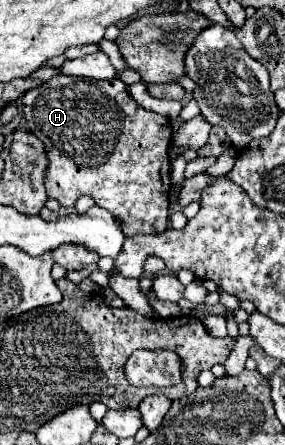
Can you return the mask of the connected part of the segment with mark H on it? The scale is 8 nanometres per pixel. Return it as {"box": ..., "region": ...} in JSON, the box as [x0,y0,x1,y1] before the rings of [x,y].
{"box":[21,76,173,236],"region":[[[53,76],[51,80],[43,82],[39,88],[33,88],[31,92],[25,92],[25,96],[21,98],[23,100],[23,114],[25,114],[25,120],[27,120],[27,126],[29,130],[45,144],[45,152],[47,152],[47,172],[45,172],[45,188],[47,188],[47,196],[49,198],[55,198],[61,206],[65,208],[73,208],[75,200],[81,196],[81,194],[89,194],[95,198],[97,206],[109,210],[111,214],[115,214],[121,222],[123,222],[123,232],[125,236],[135,236],[135,234],[159,234],[159,232],[165,232],[169,222],[169,190],[171,190],[171,160],[169,160],[169,144],[171,144],[171,138],[173,138],[173,132],[171,132],[171,124],[169,124],[169,118],[167,116],[161,116],[157,112],[151,112],[151,110],[145,110],[141,108],[127,92],[127,86],[113,78],[113,80],[91,80],[91,78],[77,78],[77,76]]]}

